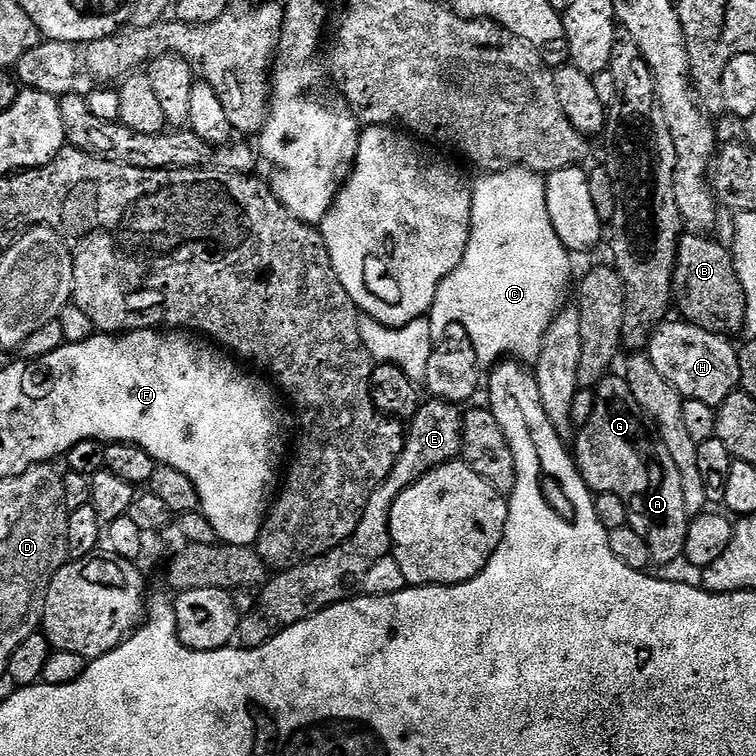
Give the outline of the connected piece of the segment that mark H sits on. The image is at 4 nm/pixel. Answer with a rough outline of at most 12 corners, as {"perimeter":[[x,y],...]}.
{"perimeter":[[665,322],[654,370],[681,397],[719,406],[740,388],[727,335]]}

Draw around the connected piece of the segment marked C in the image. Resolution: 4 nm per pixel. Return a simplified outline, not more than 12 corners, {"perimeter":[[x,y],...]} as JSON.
{"perimeter":[[543,175],[472,188],[432,327],[481,365],[535,362],[573,257]]}

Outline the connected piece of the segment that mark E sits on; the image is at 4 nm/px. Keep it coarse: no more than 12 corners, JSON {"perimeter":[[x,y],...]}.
{"perimeter":[[428,398],[349,540],[276,572],[240,617],[260,648],[349,599],[391,553],[390,510],[464,447],[457,405]]}

